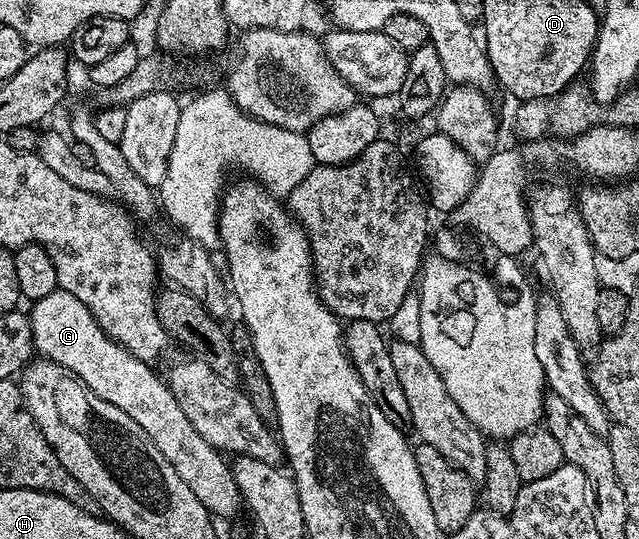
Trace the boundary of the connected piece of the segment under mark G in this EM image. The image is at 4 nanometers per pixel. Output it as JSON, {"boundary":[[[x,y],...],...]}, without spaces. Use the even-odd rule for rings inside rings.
{"boundary":[[[54,291],[49,293],[49,297],[34,300],[32,307],[35,308],[29,311],[29,318],[34,350],[42,358],[50,359],[52,363],[64,367],[71,375],[76,375],[101,401],[109,401],[109,405],[117,405],[117,409],[129,413],[129,417],[133,417],[133,421],[137,421],[137,425],[141,425],[141,429],[145,429],[145,433],[151,438],[153,445],[157,445],[158,451],[165,456],[165,461],[169,461],[169,465],[173,465],[173,469],[177,469],[181,481],[185,481],[185,485],[189,485],[189,489],[193,489],[197,501],[201,501],[201,505],[205,505],[205,509],[210,511],[212,516],[219,518],[220,515],[221,518],[227,519],[226,521],[234,520],[238,516],[235,514],[238,513],[239,507],[241,511],[244,502],[243,494],[237,489],[237,481],[231,472],[231,463],[228,460],[223,460],[226,459],[224,452],[209,445],[209,441],[205,441],[205,437],[201,437],[201,433],[197,433],[197,429],[193,429],[189,417],[185,417],[181,405],[177,405],[177,397],[173,397],[173,393],[161,378],[160,372],[158,375],[152,364],[141,362],[140,359],[128,353],[122,345],[114,343],[101,329],[101,325],[97,325],[93,313],[89,313],[89,309],[85,309],[85,305],[81,305],[81,301],[77,301],[77,297],[73,297],[73,293]]]}

